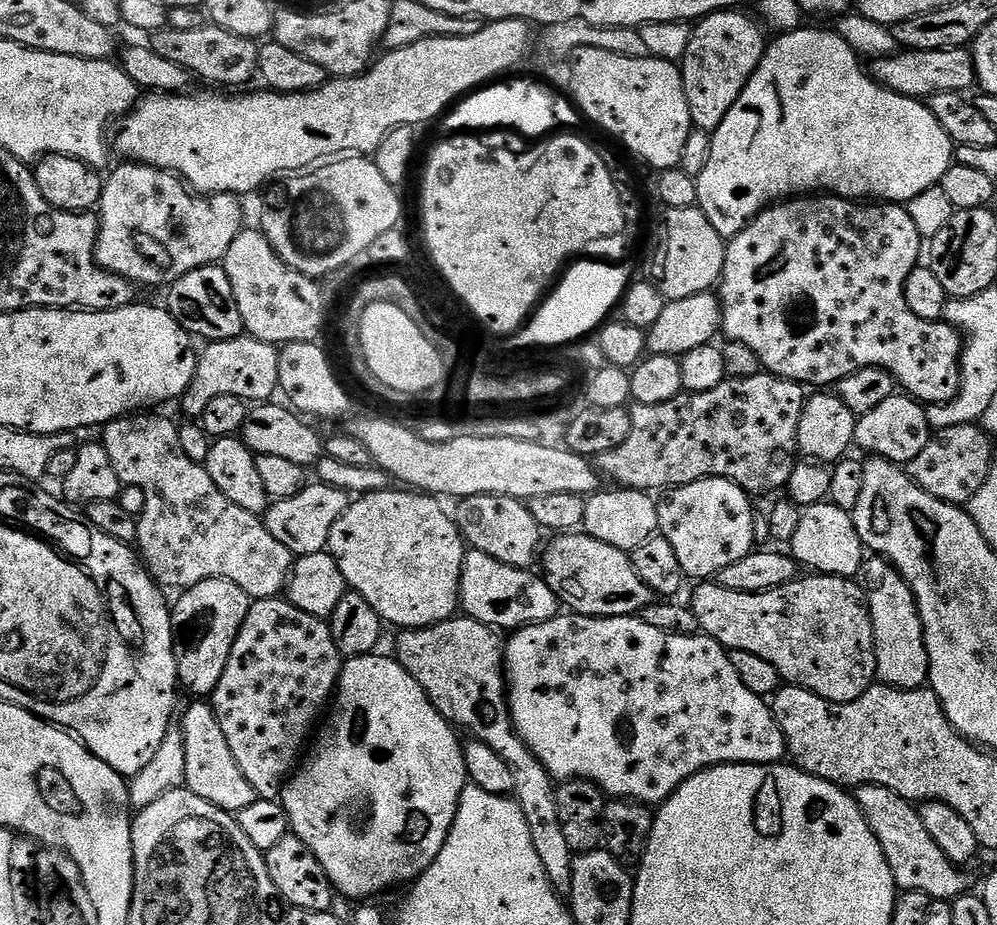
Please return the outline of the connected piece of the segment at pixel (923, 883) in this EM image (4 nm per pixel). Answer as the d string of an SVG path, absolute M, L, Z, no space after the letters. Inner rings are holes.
M862 784L855 789L854 795L856 805L862 810L870 830L874 830L874 834L882 846L882 854L886 854L886 862L890 862L894 882L901 893L921 892L931 896L933 900L951 902L957 896L963 896L969 891L968 876L964 873L967 871L963 867L951 864L946 858L946 854L942 854L942 850L938 850L938 842L934 842L934 838L930 838L930 834L926 834L926 826L922 826L919 811L909 801L902 799L890 790L880 788L876 784Z

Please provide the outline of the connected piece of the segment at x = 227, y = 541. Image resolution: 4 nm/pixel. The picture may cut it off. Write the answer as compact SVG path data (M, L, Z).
M129 414L103 425L102 443L121 485L136 486L145 495L145 508L136 522L135 547L149 576L164 590L183 590L213 576L242 586L253 601L279 597L292 571L292 551L270 534L260 516L250 514L250 510L242 510L242 506L234 506L234 502L230 502L230 498L214 486L203 463L183 453L177 422L164 416L148 415L152 414Z

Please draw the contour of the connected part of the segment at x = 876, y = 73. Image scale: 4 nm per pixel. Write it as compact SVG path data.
M947 48L946 50L922 50L910 52L897 51L890 56L883 56L872 60L870 75L877 80L883 88L897 92L903 96L927 98L946 94L947 92L967 93L971 84L977 83L976 67L972 61L972 54L968 48Z

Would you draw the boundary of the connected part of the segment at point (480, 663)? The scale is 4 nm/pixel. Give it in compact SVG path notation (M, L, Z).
M457 614L451 620L443 620L431 624L428 628L410 628L399 633L396 640L395 659L422 686L422 690L432 699L433 706L443 714L457 729L465 728L471 739L486 742L506 766L510 766L510 775L514 777L514 799L526 814L526 826L530 826L530 838L534 841L534 851L546 870L546 878L550 878L550 886L561 898L572 894L572 862L574 853L566 838L562 835L562 822L558 822L558 806L556 805L556 788L548 771L538 762L538 758L525 746L522 738L512 725L512 716L508 712L508 693L504 675L504 644L497 633L487 624L472 619L467 614Z

